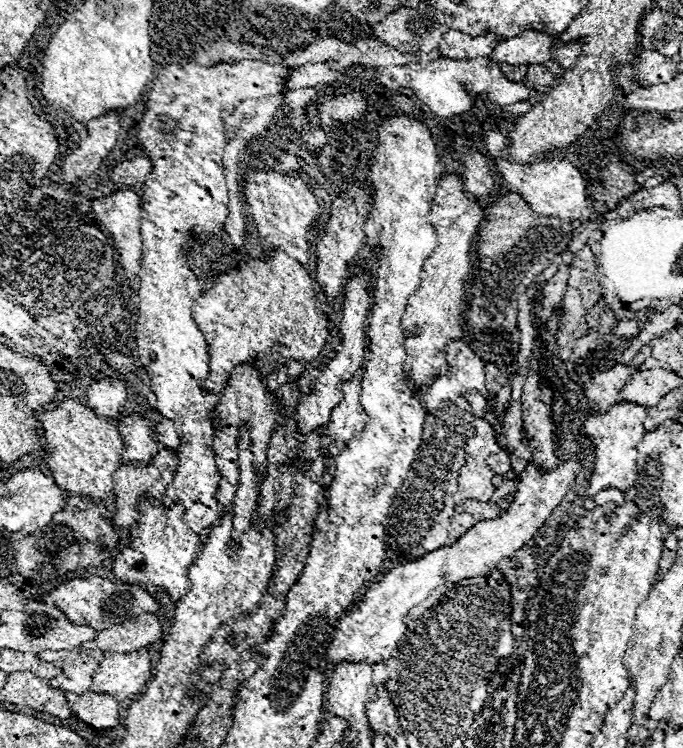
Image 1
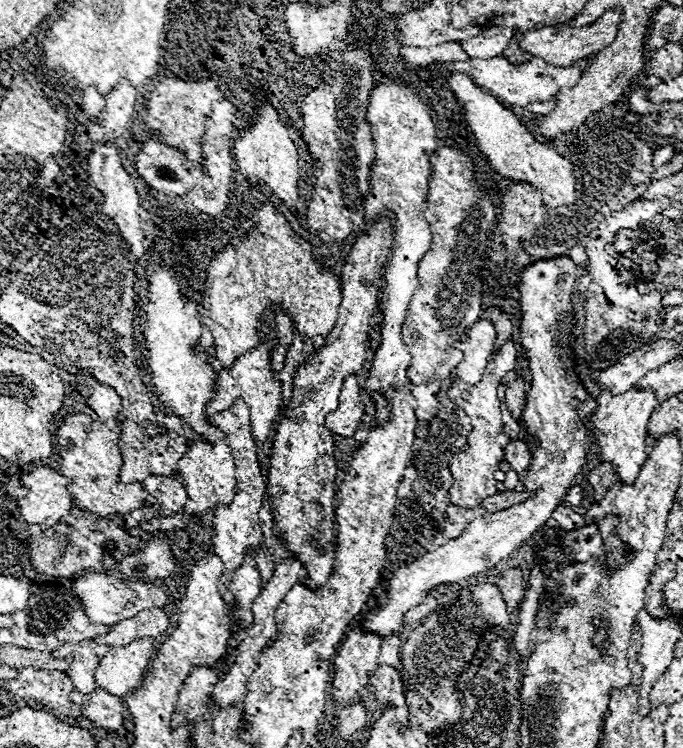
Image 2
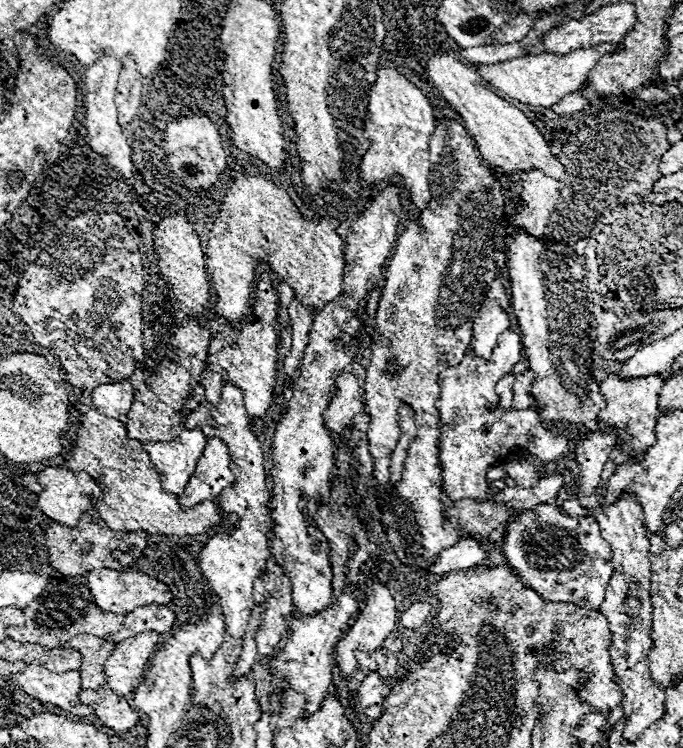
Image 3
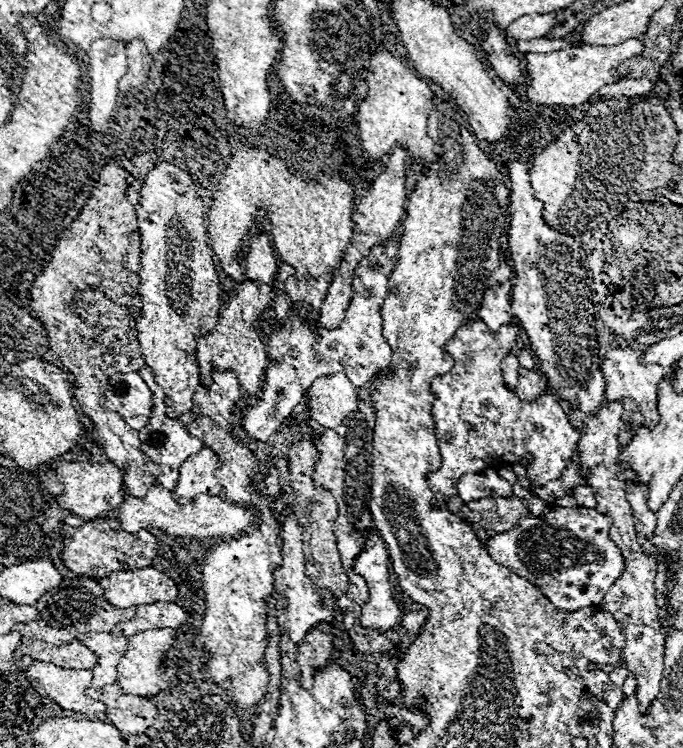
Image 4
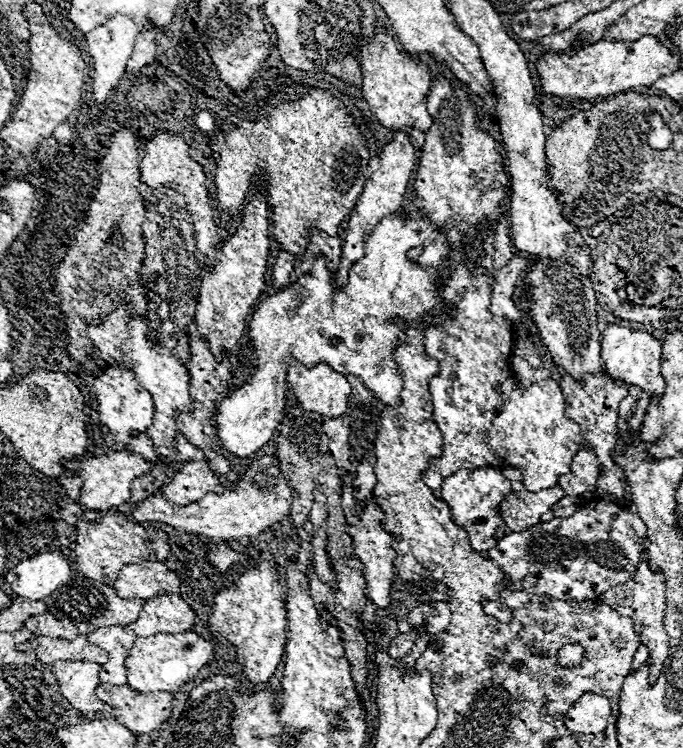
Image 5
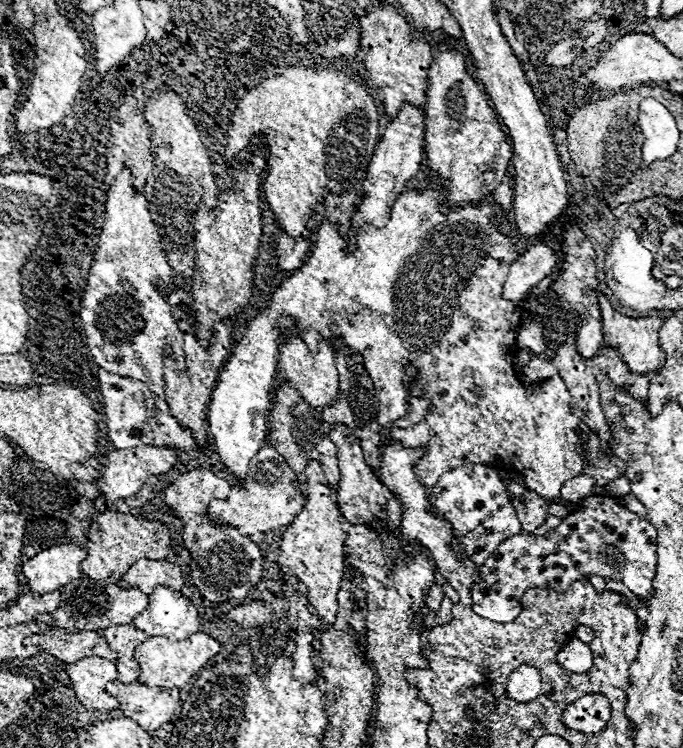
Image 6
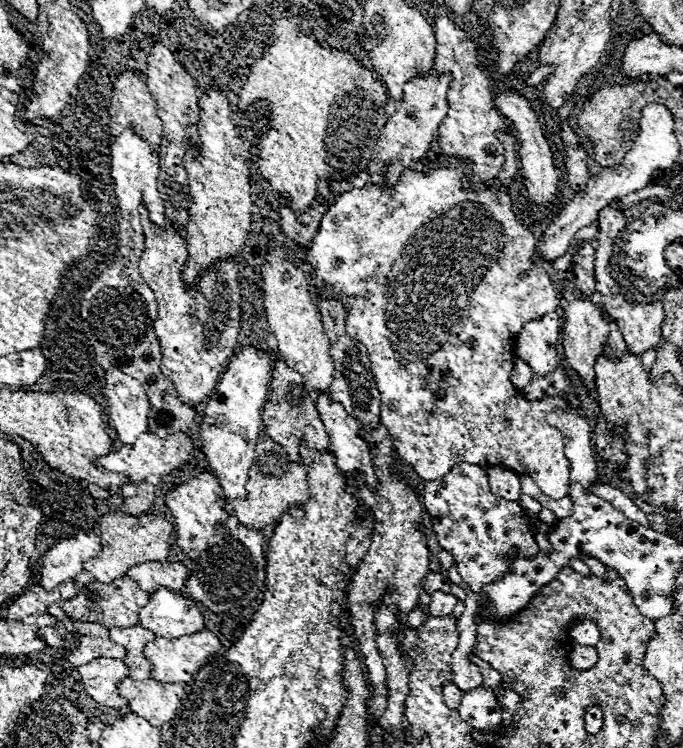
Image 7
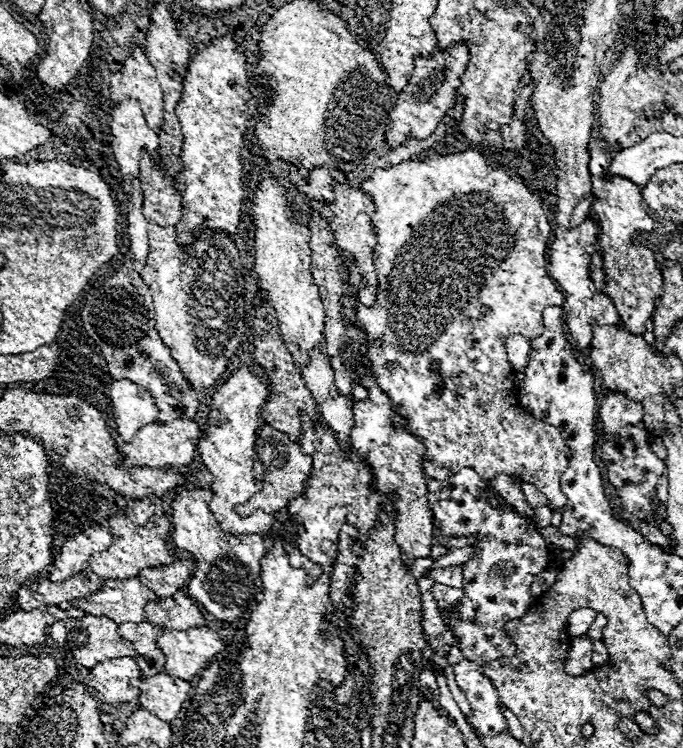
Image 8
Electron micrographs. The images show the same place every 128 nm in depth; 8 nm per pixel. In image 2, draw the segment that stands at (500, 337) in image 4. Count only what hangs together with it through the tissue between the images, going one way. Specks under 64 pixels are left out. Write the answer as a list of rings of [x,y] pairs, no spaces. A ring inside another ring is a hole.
[[[506,340],[502,344],[502,348],[498,350],[498,354],[494,356],[494,360],[488,364],[486,374],[492,376],[484,376],[478,384],[468,386],[466,382],[454,380],[454,384],[448,390],[448,398],[450,402],[454,402],[456,406],[460,406],[466,416],[470,416],[472,420],[472,430],[468,434],[466,444],[454,454],[454,458],[450,460],[450,474],[452,474],[452,488],[450,488],[450,502],[458,504],[458,506],[478,506],[482,498],[494,496],[496,490],[496,480],[492,478],[494,472],[500,468],[500,462],[504,460],[504,446],[510,442],[510,438],[502,432],[502,418],[500,418],[500,402],[496,400],[496,376],[502,380],[502,376],[506,372],[516,368],[516,346],[514,340]]]

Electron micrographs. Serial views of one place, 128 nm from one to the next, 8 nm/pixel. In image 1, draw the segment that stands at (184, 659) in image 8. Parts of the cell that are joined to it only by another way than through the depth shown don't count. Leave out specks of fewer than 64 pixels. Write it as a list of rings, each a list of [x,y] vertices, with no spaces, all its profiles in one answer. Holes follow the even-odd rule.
[[[146,648],[136,652],[106,652],[94,672],[92,692],[112,694],[116,700],[134,698],[150,680],[150,656]]]

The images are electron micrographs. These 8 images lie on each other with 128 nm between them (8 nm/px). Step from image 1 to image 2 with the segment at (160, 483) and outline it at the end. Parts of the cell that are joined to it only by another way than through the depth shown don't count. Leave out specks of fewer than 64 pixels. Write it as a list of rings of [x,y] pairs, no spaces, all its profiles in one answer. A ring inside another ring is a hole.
[[[124,420],[122,422],[122,456],[124,456],[124,466],[120,472],[120,482],[142,482],[146,476],[154,476],[154,474],[172,474],[172,470],[176,468],[178,460],[182,458],[186,450],[186,438],[172,432],[172,430],[164,430],[162,434],[156,436],[148,436],[144,432],[142,426],[138,426],[132,420]]]

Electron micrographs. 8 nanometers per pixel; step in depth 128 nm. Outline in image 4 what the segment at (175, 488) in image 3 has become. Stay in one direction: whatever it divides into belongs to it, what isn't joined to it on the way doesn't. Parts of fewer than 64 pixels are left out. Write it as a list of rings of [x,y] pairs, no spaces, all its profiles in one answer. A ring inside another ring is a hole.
[[[144,366],[144,368],[140,370],[140,376],[144,378],[144,382],[148,382],[148,388],[150,388],[152,394],[154,394],[154,410],[152,410],[152,416],[150,416],[150,424],[144,426],[144,428],[138,432],[140,442],[142,442],[142,452],[144,452],[152,462],[160,464],[162,476],[158,478],[158,482],[160,482],[164,488],[168,488],[168,490],[174,490],[174,486],[176,486],[176,482],[178,482],[178,470],[180,470],[182,462],[184,462],[188,456],[192,456],[192,454],[196,454],[198,450],[202,450],[202,442],[186,432],[184,420],[182,420],[180,416],[178,416],[178,418],[170,418],[170,416],[166,414],[166,394],[164,394],[164,390],[160,390],[160,386],[154,382],[152,370],[150,370],[148,366]]]

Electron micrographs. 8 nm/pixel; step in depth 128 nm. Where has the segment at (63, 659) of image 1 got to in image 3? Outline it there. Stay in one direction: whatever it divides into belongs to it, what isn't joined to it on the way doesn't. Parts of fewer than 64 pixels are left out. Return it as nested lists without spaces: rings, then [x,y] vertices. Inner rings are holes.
[[[78,634],[66,642],[68,648],[76,648],[82,654],[80,678],[84,690],[98,690],[106,684],[104,680],[104,662],[116,648],[116,642],[98,638],[92,634]]]

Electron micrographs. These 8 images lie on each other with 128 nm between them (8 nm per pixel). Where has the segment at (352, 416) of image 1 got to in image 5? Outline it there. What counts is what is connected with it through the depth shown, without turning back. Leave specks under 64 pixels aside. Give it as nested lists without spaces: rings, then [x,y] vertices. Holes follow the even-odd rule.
[[[292,360],[292,364],[288,366],[288,372],[286,372],[286,380],[294,392],[294,398],[302,404],[302,408],[306,412],[318,412],[324,418],[336,418],[348,410],[352,388],[342,374],[338,374],[324,362],[316,364],[314,368],[306,368],[298,360]]]

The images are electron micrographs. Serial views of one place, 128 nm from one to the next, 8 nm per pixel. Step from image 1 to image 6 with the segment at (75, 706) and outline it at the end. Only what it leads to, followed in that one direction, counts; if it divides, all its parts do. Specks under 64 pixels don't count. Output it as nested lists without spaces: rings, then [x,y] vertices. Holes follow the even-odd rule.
[[[108,682],[106,690],[120,702],[124,716],[138,722],[144,730],[154,732],[166,724],[180,704],[178,688],[148,688],[140,682]]]

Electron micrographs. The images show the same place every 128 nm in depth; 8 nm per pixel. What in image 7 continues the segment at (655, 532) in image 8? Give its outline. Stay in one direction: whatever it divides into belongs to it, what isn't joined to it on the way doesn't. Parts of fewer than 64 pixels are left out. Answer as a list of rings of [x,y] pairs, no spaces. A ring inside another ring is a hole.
[[[598,480],[598,484],[594,486],[592,492],[594,492],[594,494],[600,494],[600,496],[606,498],[608,502],[612,502],[612,504],[616,506],[616,510],[624,512],[628,518],[632,518],[632,520],[638,522],[640,526],[648,526],[648,528],[650,528],[650,522],[648,522],[646,514],[644,514],[622,490],[616,490],[616,488],[612,488],[612,486],[608,486],[608,484],[602,484],[602,482]]]

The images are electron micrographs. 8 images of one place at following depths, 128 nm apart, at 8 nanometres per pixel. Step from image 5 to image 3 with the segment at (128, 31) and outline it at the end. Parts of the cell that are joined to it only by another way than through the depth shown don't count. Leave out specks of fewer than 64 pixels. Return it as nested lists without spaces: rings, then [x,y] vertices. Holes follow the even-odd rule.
[[[102,54],[88,70],[86,70],[86,128],[90,134],[90,148],[98,154],[104,154],[110,162],[110,166],[114,166],[120,174],[124,174],[124,178],[132,178],[134,166],[132,166],[132,148],[128,142],[124,142],[122,138],[122,128],[118,124],[118,112],[114,106],[114,96],[116,96],[116,82],[118,76],[122,72],[122,62],[116,56],[110,54]]]

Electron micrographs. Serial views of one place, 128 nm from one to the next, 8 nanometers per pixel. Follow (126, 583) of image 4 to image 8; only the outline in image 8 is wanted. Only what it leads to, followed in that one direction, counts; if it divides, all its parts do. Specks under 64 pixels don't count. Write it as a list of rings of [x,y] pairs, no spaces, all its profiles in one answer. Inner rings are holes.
[[[176,560],[170,566],[158,566],[158,568],[146,568],[138,574],[140,582],[148,586],[156,596],[166,598],[178,592],[180,588],[186,586],[186,582],[192,578],[194,572],[194,562],[192,560]]]

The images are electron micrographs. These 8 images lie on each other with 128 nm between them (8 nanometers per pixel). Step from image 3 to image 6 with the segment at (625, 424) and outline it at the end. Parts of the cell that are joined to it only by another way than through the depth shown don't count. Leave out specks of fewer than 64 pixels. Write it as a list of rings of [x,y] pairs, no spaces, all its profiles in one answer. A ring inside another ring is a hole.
[[[598,292],[598,302],[600,302],[600,310],[602,310],[604,342],[612,348],[618,348],[622,360],[628,364],[628,368],[632,372],[636,372],[636,374],[656,372],[664,360],[664,352],[660,350],[660,340],[658,340],[658,332],[662,328],[662,318],[660,316],[630,318],[626,314],[620,314],[618,310],[614,310],[614,306],[608,302],[608,298],[602,292]]]

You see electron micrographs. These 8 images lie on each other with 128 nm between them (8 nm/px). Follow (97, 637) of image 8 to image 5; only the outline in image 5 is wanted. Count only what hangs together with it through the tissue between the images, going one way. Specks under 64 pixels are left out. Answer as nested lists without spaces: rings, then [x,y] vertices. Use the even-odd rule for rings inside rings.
[[[36,636],[18,646],[22,652],[34,650],[38,660],[44,664],[52,664],[56,660],[88,660],[104,664],[108,660],[108,652],[100,646],[90,644],[86,636],[76,636],[72,640],[50,638],[50,636]]]

